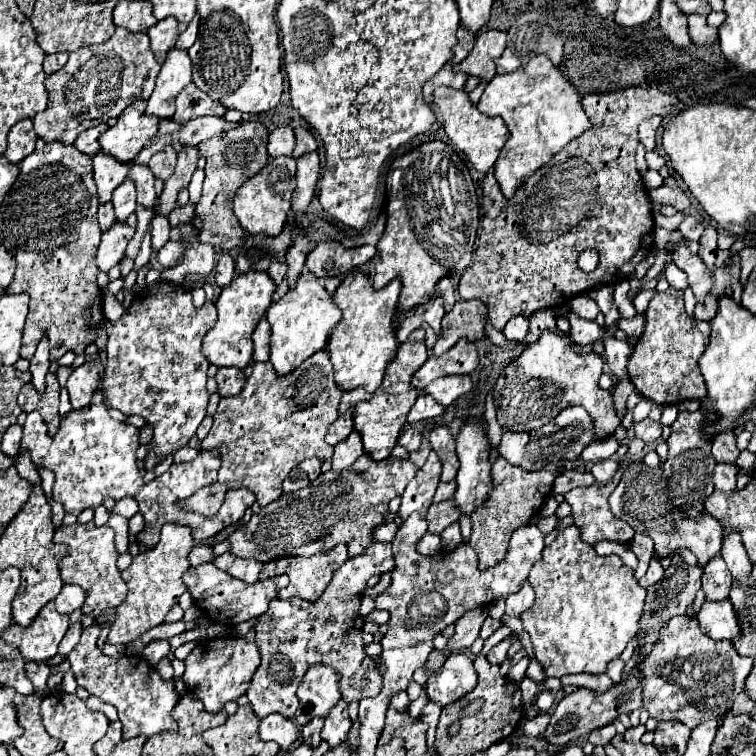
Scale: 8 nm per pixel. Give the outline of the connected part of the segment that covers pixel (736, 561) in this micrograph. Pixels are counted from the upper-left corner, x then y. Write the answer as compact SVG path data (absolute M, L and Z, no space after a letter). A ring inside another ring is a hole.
M736 530L724 532L722 536L722 558L726 560L728 570L732 572L732 578L736 578L738 582L746 582L750 574L750 560L744 550L742 536Z

